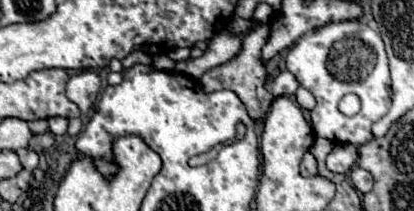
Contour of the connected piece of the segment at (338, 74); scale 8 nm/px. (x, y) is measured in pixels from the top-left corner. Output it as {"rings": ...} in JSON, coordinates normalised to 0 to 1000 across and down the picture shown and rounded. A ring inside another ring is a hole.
{"rings":[[[845,95],[821,114],[787,114],[758,152],[734,161],[691,256],[691,332],[715,360],[729,417],[749,427],[763,464],[763,512],[749,531],[749,578],[763,645],[792,654],[797,673],[841,673],[874,692],[894,673],[899,588],[918,569],[942,502],[942,351],[928,199],[913,152],[894,142],[874,104]],[[787,294],[792,360],[778,360]],[[836,445],[860,445],[874,483],[874,521],[841,559],[821,540],[816,483]]]}

